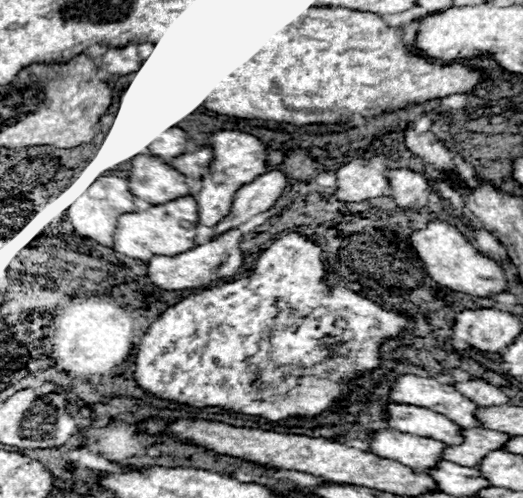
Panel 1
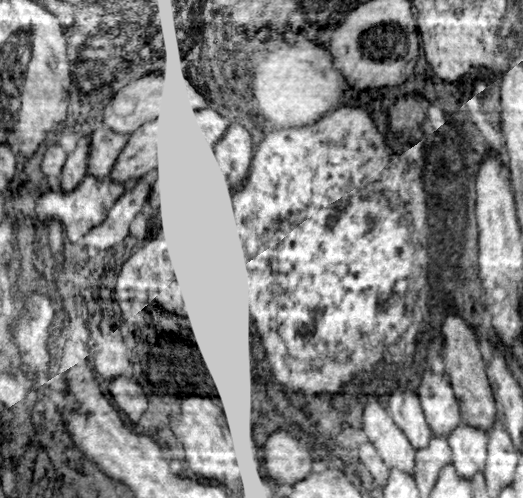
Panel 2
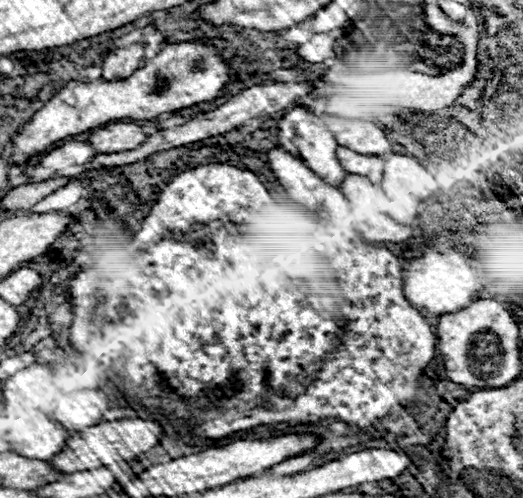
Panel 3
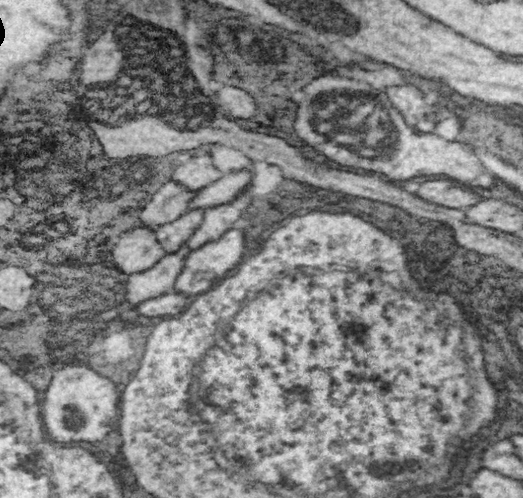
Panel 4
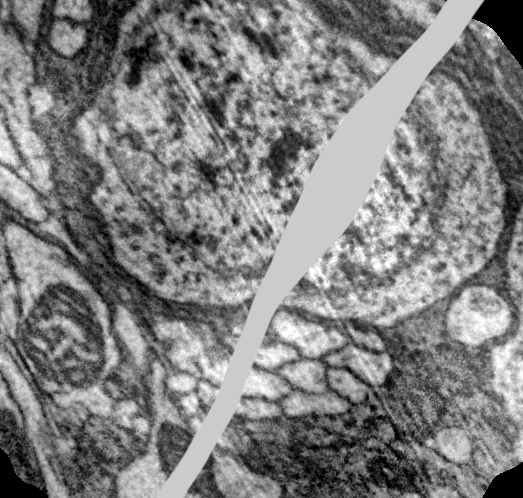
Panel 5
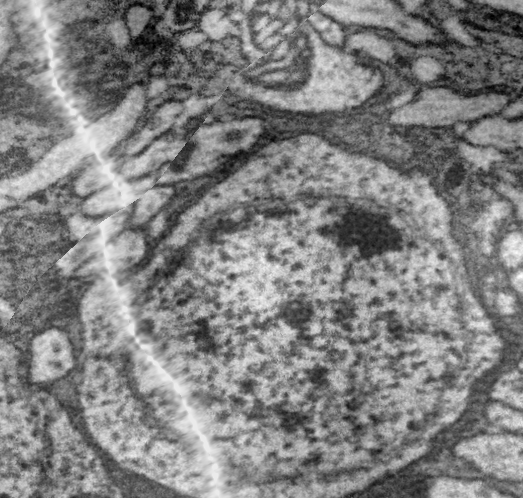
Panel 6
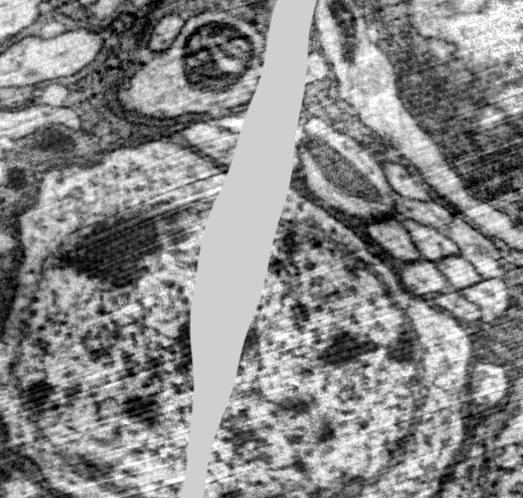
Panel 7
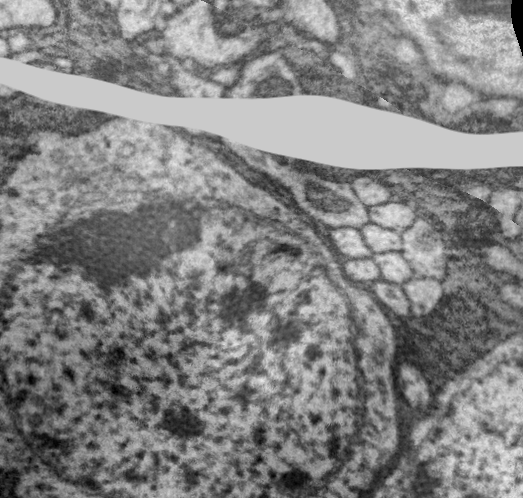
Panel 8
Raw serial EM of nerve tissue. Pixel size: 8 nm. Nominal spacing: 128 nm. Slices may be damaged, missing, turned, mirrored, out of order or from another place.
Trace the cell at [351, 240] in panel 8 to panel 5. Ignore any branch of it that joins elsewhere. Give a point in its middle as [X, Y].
[270, 357]

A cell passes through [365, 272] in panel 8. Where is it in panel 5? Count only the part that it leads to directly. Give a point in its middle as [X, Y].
[313, 339]

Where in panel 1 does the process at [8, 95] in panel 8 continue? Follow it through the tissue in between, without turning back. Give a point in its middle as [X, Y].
[361, 179]

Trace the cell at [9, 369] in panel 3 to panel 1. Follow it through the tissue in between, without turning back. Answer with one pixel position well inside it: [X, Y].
[477, 391]

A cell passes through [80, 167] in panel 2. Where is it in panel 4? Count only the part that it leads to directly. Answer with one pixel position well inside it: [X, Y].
[169, 201]

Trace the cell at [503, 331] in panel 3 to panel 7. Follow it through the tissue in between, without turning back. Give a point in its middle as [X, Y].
[488, 382]

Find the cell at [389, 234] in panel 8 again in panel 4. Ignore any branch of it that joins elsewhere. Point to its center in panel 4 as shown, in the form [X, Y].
[171, 237]

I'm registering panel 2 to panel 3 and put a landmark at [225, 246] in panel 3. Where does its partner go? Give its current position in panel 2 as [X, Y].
[274, 260]

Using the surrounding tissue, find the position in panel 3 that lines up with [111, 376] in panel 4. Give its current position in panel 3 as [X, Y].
[444, 312]

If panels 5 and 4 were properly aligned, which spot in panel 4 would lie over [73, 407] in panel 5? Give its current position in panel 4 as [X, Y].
[288, 70]

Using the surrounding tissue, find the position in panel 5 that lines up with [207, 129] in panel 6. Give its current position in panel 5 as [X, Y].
[170, 347]

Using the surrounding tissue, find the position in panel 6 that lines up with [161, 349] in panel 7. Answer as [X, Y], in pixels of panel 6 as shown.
[331, 332]

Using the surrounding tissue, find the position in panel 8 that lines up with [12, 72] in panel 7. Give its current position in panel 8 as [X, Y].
[4, 21]

